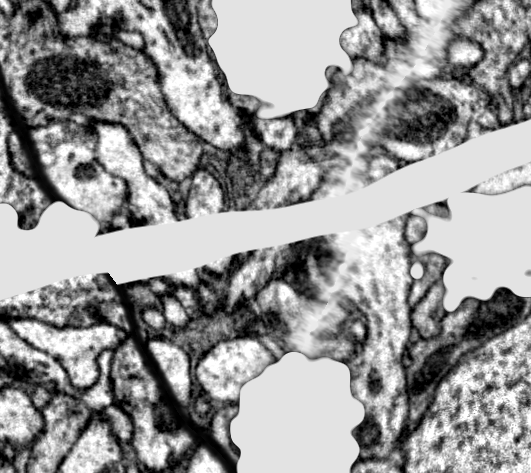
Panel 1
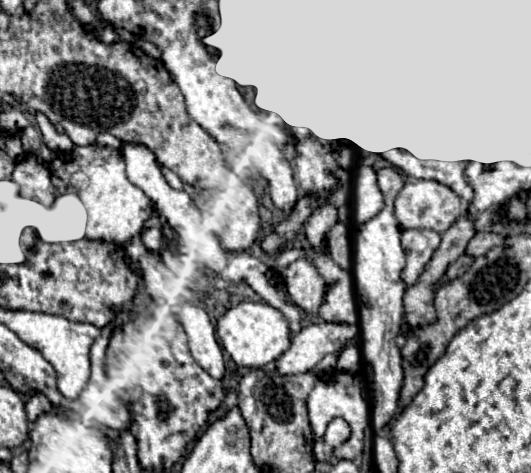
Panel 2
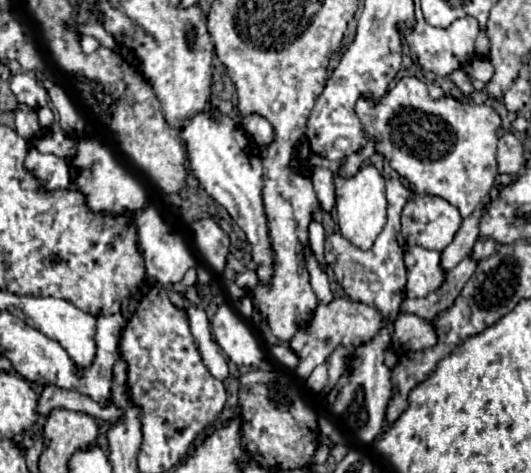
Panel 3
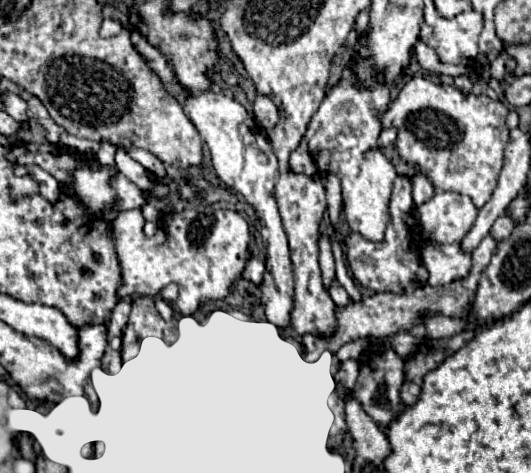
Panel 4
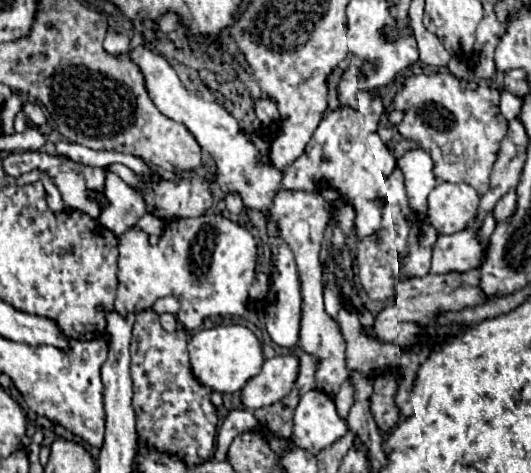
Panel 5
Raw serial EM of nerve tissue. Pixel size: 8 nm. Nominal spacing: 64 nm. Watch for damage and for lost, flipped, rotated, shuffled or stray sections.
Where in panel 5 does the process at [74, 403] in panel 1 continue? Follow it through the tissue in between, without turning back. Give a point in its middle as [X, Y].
[70, 471]

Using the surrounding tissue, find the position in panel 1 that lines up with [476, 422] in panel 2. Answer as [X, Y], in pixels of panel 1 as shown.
[480, 431]

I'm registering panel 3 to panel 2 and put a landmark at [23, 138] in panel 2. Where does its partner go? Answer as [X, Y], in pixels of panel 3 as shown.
[38, 119]

